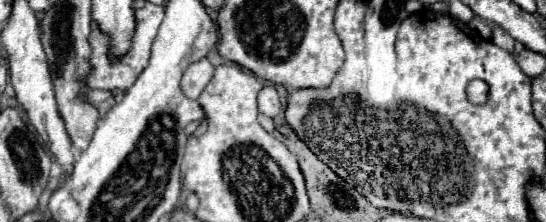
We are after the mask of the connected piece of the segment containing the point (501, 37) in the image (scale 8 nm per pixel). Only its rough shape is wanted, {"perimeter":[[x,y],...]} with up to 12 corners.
{"perimeter":[[492,26],[492,42],[512,52],[514,40],[504,28]]}

